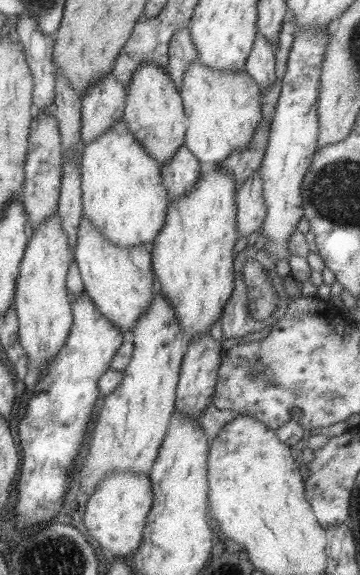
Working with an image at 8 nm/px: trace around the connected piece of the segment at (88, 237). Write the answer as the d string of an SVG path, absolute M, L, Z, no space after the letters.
M84 214L79 222L77 235L73 252L85 292L94 301L102 316L108 318L123 335L131 333L138 318L154 300L151 245L117 245L106 238Z

